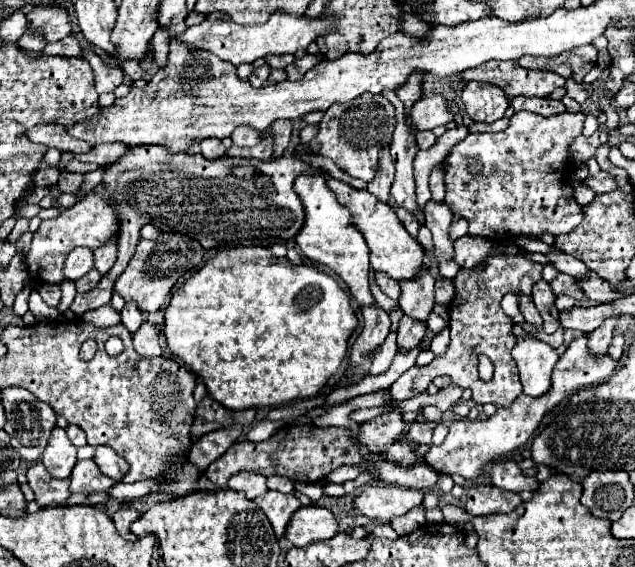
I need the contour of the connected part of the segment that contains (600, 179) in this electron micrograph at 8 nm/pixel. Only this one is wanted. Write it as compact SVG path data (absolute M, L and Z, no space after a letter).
M598 172L596 176L586 178L584 184L590 190L594 190L596 194L602 194L602 192L610 192L616 186L616 178L610 178L610 174L606 174L606 172Z

